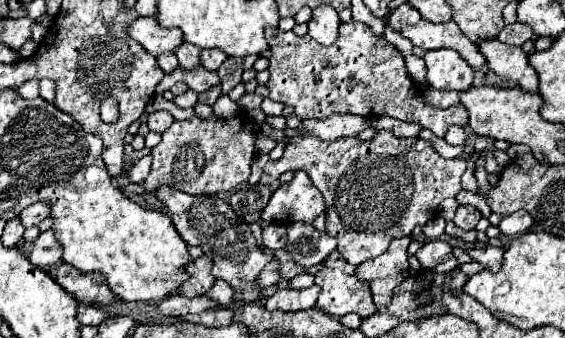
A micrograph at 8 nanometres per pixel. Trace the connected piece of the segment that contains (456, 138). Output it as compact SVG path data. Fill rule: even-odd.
M452 126L452 130L446 132L446 138L444 138L444 140L446 140L448 144L452 144L452 146L464 146L464 142L466 142L466 134L464 134L462 128Z

